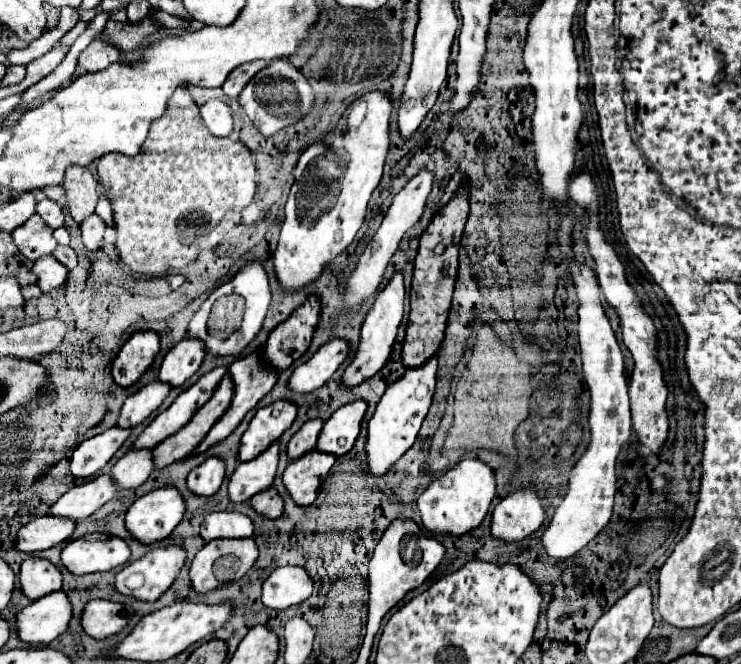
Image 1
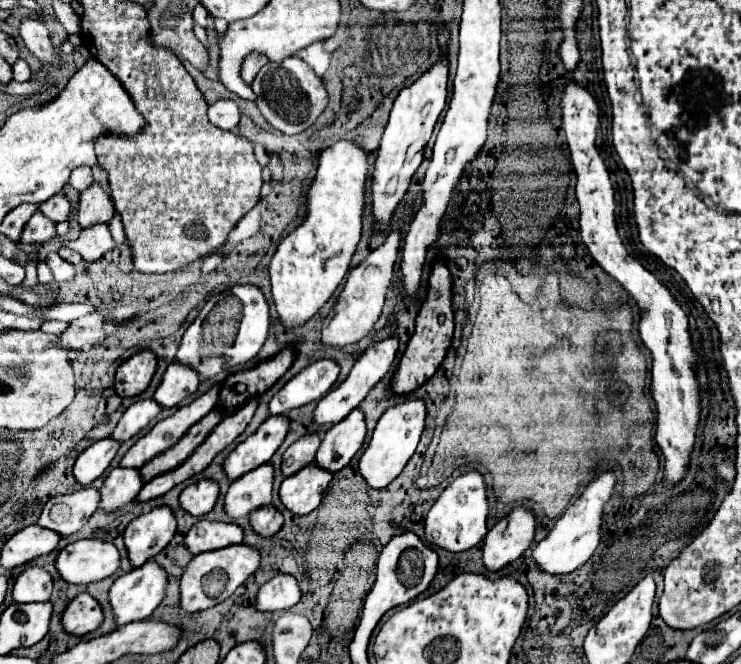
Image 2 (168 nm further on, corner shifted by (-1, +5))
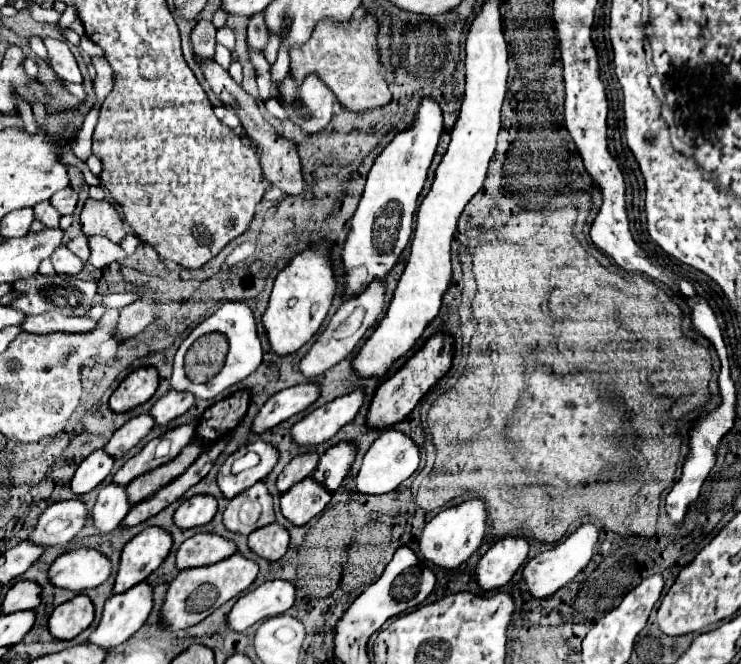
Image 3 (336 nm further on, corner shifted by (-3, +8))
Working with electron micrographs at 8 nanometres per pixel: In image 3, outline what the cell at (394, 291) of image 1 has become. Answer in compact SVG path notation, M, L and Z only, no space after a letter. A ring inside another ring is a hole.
M355 390L317 410L309 412L291 428L291 438L297 446L319 446L331 440L345 424L349 424L363 404L363 392Z

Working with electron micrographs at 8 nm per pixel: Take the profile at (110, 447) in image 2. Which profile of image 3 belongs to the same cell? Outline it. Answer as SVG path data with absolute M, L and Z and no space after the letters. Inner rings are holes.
M103 450L93 452L91 456L87 456L79 464L79 468L77 468L77 472L75 472L73 480L71 480L71 490L77 496L91 492L95 486L99 486L109 476L111 468L113 468L111 456L107 456Z

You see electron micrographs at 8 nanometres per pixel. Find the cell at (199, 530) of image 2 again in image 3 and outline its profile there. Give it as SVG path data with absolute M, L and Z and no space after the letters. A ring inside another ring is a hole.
M195 534L177 552L177 570L217 564L235 554L235 544L217 534Z

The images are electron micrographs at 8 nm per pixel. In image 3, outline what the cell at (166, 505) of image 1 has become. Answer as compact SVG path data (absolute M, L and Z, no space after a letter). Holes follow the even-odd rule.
M147 528L135 536L121 554L119 572L115 578L113 594L123 594L139 582L145 582L155 572L171 550L171 536L161 528Z

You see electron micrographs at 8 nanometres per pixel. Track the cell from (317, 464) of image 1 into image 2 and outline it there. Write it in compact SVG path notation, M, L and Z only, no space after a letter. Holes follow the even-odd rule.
M311 463L303 467L301 471L283 479L279 497L291 513L307 515L321 503L321 497L331 477L333 475L327 469Z

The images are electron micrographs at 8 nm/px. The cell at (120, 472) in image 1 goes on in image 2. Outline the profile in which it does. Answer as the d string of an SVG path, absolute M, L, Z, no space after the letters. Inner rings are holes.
M115 467L103 481L101 491L101 507L103 511L115 511L121 505L133 501L143 487L139 469L133 467Z

